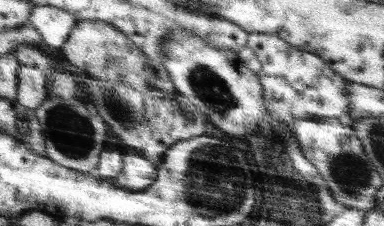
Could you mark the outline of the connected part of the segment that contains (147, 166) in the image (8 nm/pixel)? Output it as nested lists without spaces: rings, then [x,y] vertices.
[[[126,148],[122,170],[114,177],[112,183],[132,193],[149,187],[155,181],[155,177],[157,177],[157,166],[138,151]]]

